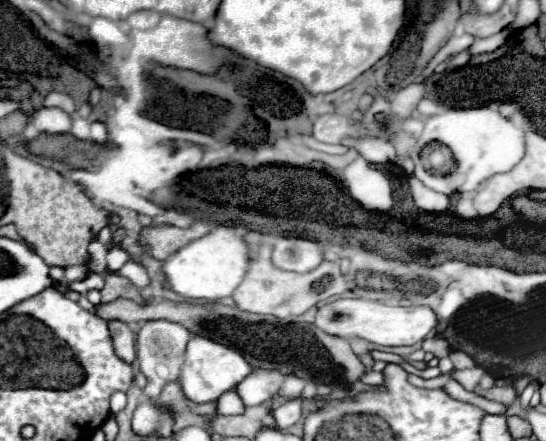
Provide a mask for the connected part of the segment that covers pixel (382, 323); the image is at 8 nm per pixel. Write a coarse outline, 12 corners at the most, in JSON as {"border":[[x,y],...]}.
{"border":[[338,299],[316,325],[374,345],[422,343],[438,325],[430,307]]}

